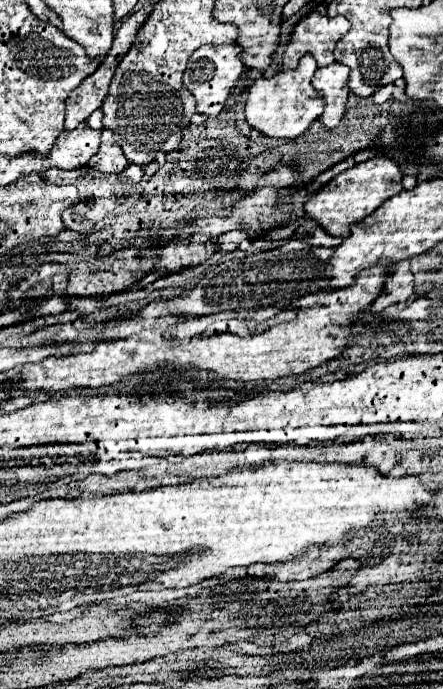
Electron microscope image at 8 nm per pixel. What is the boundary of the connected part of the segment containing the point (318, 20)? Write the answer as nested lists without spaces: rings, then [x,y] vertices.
[[[312,11],[304,15],[298,25],[294,27],[290,41],[284,51],[284,65],[288,69],[294,69],[304,53],[312,53],[318,67],[330,65],[334,61],[334,47],[336,43],[350,31],[350,21],[342,15],[330,19],[326,15],[320,15],[318,11]]]

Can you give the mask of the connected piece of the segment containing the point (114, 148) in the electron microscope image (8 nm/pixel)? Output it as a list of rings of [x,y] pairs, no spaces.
[[[102,129],[102,143],[96,155],[88,161],[90,167],[98,167],[102,173],[120,173],[128,165],[120,145],[114,141],[114,133],[110,129]]]

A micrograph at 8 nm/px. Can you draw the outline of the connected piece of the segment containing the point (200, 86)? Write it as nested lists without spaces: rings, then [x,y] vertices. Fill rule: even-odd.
[[[230,43],[230,45],[206,45],[206,47],[196,49],[190,55],[188,67],[184,73],[184,85],[196,97],[196,111],[198,113],[204,113],[208,117],[216,117],[222,111],[232,87],[236,85],[238,77],[244,71],[244,65],[238,59],[238,53],[240,53],[240,45]]]

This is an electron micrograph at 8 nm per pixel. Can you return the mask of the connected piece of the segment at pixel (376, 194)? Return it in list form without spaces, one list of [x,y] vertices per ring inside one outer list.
[[[378,155],[364,163],[354,165],[352,169],[346,169],[338,173],[330,183],[326,183],[318,193],[312,195],[310,201],[304,203],[306,217],[314,219],[328,235],[332,237],[348,237],[350,227],[362,219],[366,219],[370,213],[374,213],[386,199],[402,191],[402,173],[398,169],[398,163],[390,157]]]

